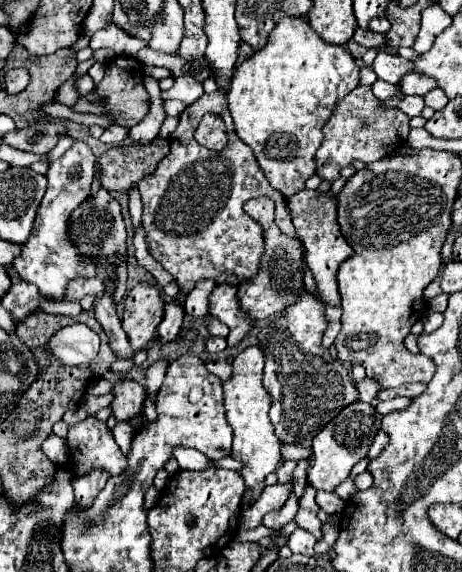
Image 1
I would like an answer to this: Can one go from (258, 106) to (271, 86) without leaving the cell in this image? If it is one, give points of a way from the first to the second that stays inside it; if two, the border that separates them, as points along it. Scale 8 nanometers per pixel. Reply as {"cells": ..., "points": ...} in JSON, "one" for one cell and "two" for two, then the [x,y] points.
{"cells":"one","points":[[267,103],[276,96]]}

